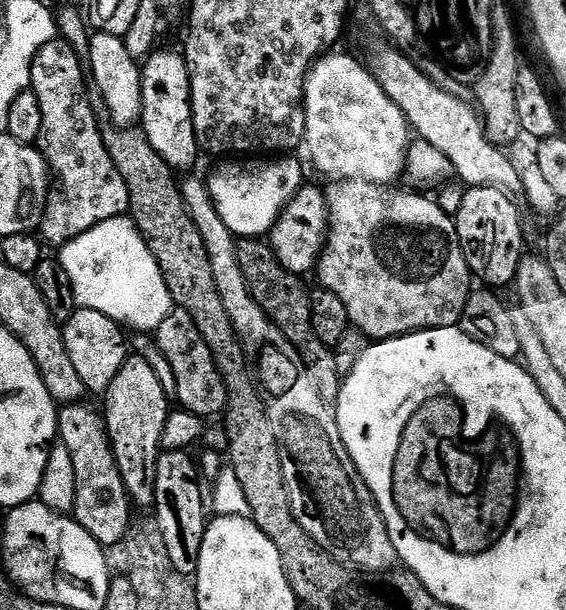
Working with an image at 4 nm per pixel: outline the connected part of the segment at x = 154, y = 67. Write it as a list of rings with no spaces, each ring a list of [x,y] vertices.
[[[156,49],[142,63],[139,75],[141,92],[141,129],[149,144],[163,157],[172,171],[187,170],[201,154],[195,140],[195,125],[191,119],[191,71],[182,53]]]

